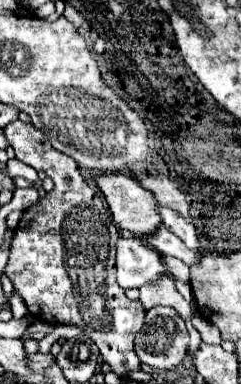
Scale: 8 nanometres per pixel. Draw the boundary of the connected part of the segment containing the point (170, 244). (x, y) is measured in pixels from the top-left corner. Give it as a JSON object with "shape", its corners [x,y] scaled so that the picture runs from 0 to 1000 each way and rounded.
{"shape":[[[664,586],[639,607],[622,607],[606,617],[614,638],[639,643],[664,664],[705,664],[705,669],[739,669],[747,680],[763,680],[772,690],[797,690],[797,685],[822,685],[830,680],[830,659],[822,654],[797,654],[780,648],[722,607],[705,607],[680,586]]]}

